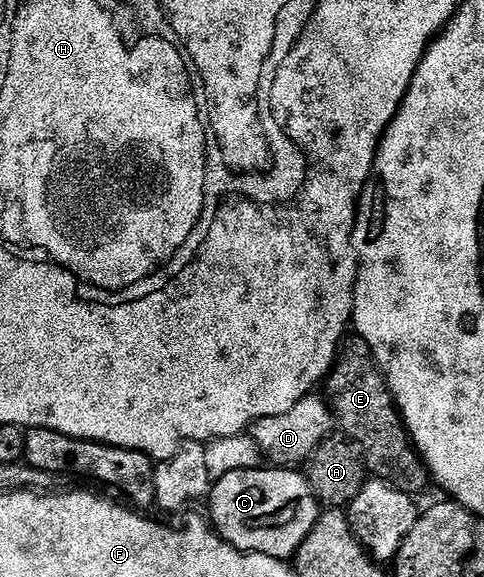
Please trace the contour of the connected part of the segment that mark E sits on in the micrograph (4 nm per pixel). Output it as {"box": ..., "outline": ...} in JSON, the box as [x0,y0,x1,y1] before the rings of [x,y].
{"box":[324,333,431,496],"outline":[[[354,333],[343,342],[333,369],[330,370],[330,374],[324,380],[325,387],[324,395],[330,404],[330,410],[337,426],[362,448],[366,457],[367,472],[375,480],[390,482],[405,495],[421,496],[421,491],[426,486],[431,486],[430,471],[424,466],[418,448],[415,447],[414,440],[410,437],[410,430],[407,429],[405,421],[402,420],[402,414],[394,405],[394,394],[390,392],[390,386],[386,383],[386,378],[382,376],[377,361],[374,360],[374,354],[368,341],[364,341]]]}

